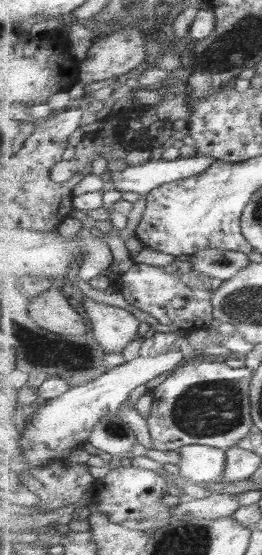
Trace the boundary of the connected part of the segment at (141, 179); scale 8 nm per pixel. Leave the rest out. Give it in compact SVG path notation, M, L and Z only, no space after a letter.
M194 154L174 160L150 160L140 166L126 166L122 171L109 173L115 190L132 191L139 196L148 195L155 188L168 182L204 173L217 160L211 156Z

